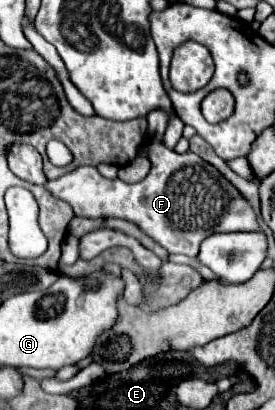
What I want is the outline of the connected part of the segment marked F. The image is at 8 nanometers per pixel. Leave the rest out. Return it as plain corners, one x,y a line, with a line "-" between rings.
158,142
152,144
152,168
148,176
136,184
126,184
120,178
108,180
92,166
78,166
56,180
48,180
44,188
54,198
68,202
76,216
124,218
134,222
172,254
198,256
200,242
216,232
258,230
250,204
238,196
236,188
214,166
192,152
176,154

